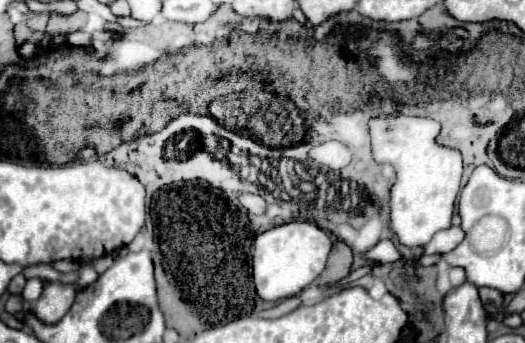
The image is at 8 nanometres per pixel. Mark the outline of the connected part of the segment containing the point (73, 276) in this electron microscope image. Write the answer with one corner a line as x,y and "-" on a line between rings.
46,263
30,265
30,267
24,268
22,272
27,279
37,277
43,281
63,281
64,284
76,283
79,277
77,271
71,272
70,274
62,274

